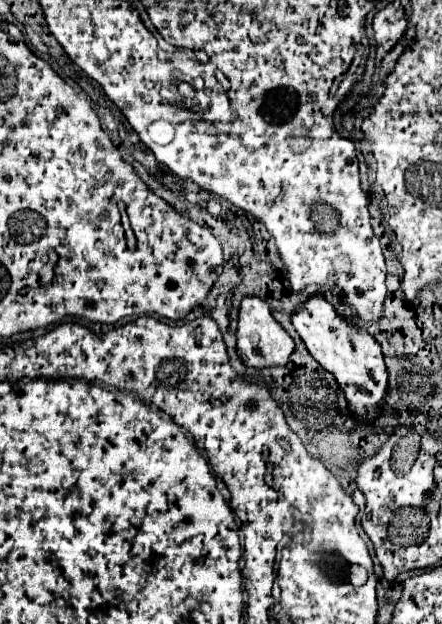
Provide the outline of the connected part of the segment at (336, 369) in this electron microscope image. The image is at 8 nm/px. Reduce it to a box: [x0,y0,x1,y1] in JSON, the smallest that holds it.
[293,295,389,425]

